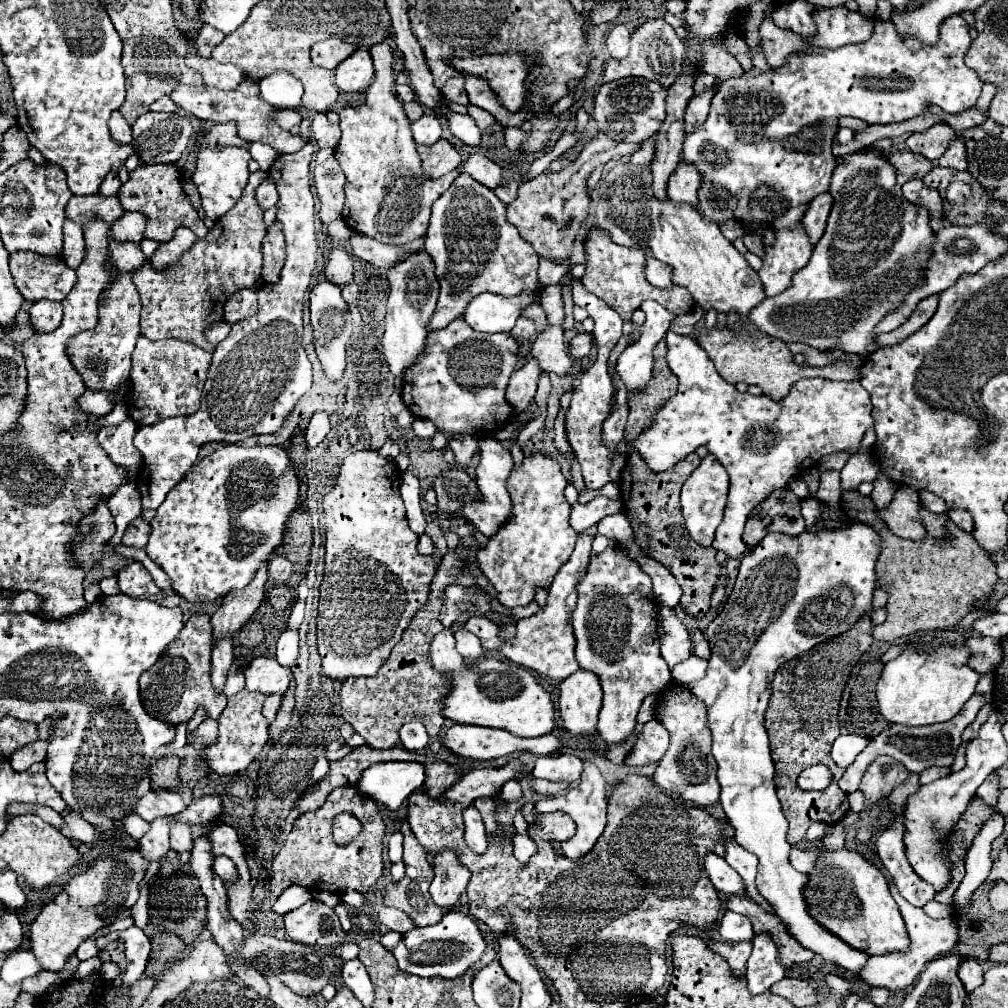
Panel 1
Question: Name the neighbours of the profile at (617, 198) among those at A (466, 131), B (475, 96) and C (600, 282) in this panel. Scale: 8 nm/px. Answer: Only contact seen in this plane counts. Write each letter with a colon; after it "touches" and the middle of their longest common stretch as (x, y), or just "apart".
A: apart
B: apart
C: touches (620, 244)

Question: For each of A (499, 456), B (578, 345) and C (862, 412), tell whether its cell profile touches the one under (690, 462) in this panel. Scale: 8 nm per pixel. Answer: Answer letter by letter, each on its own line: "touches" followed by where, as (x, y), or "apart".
A: apart
B: apart
C: touches (655, 471)

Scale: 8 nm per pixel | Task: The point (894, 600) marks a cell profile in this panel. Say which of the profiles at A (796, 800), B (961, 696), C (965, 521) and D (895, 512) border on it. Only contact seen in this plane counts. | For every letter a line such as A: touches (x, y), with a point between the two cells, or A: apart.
A: touches (870, 633)
B: touches (929, 630)
C: touches (957, 525)
D: touches (894, 533)

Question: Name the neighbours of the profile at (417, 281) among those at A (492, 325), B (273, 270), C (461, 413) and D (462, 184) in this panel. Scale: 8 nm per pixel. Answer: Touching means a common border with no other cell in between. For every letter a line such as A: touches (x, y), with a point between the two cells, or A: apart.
A: apart
B: apart
C: touches (417, 357)
D: touches (438, 283)

